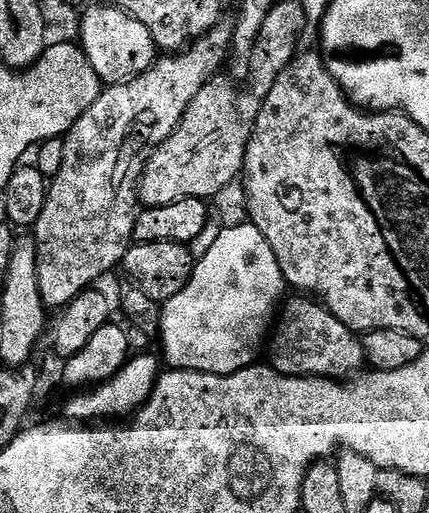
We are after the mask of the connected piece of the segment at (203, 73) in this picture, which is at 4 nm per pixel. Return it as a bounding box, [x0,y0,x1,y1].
[35,24,233,308]

